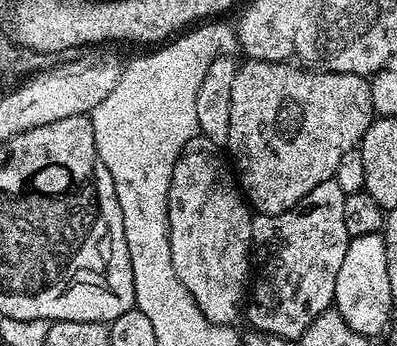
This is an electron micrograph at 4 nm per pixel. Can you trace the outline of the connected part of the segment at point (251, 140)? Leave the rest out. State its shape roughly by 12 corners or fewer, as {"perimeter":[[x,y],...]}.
{"perimeter":[[241,62],[226,151],[277,215],[373,118],[365,76]]}

